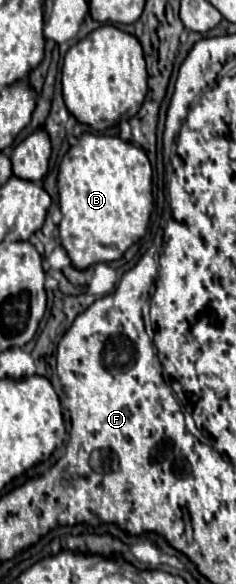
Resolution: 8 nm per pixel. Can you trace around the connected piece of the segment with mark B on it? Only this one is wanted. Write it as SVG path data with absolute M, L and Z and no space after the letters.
M84 132L78 142L64 154L58 172L60 186L60 240L66 248L72 266L78 270L90 268L98 262L118 260L134 242L138 242L150 222L152 212L152 166L142 148L118 136Z

